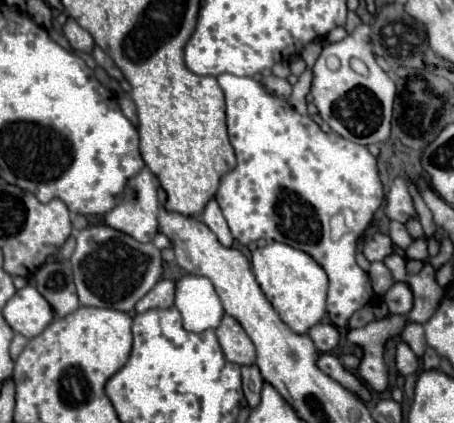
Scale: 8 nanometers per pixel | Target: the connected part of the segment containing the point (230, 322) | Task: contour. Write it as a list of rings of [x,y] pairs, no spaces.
[[[222,317],[222,323],[216,329],[216,337],[228,361],[238,365],[254,365],[254,345],[234,317]]]

